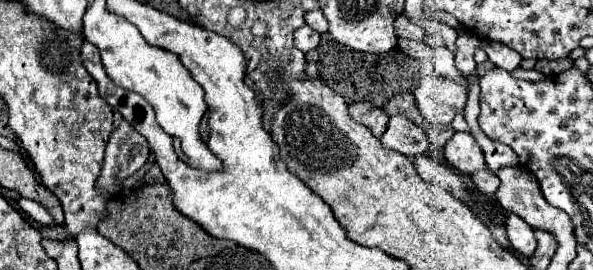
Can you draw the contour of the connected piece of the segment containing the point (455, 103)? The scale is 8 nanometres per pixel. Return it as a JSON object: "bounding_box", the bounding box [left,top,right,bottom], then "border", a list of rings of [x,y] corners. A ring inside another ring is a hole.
{"bounding_box":[413,73,467,125],"border":[[[439,73],[421,75],[413,95],[421,115],[437,125],[449,125],[467,101],[467,91]]]}

